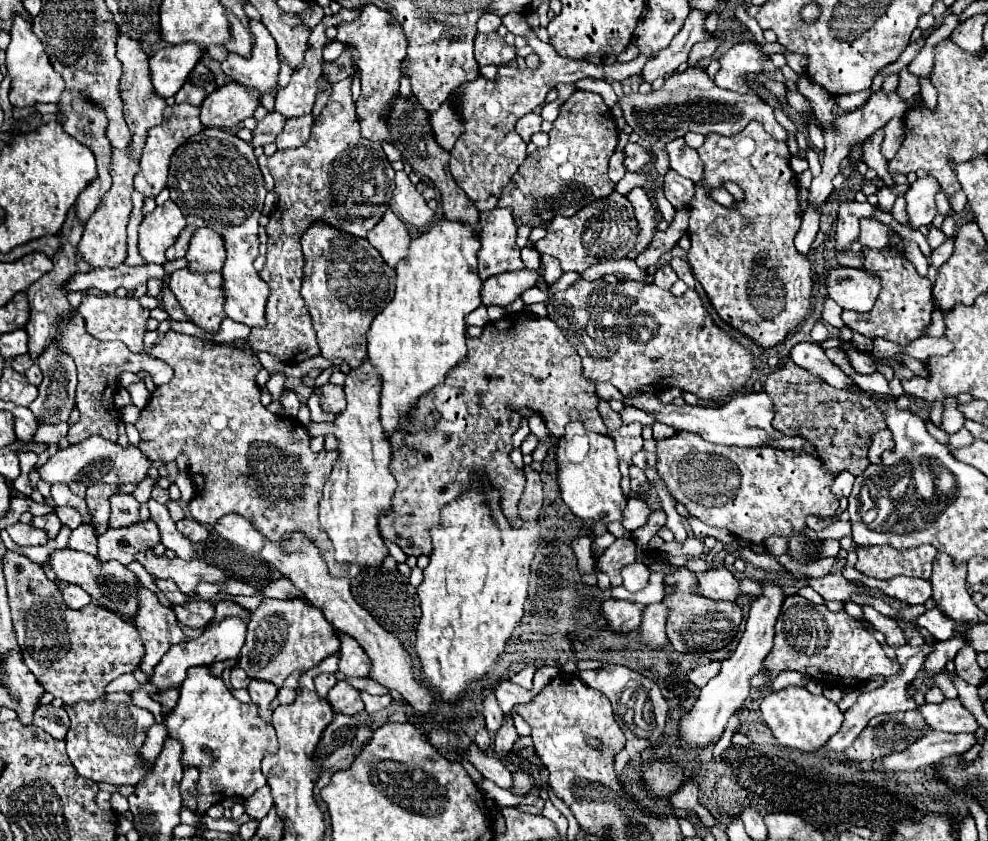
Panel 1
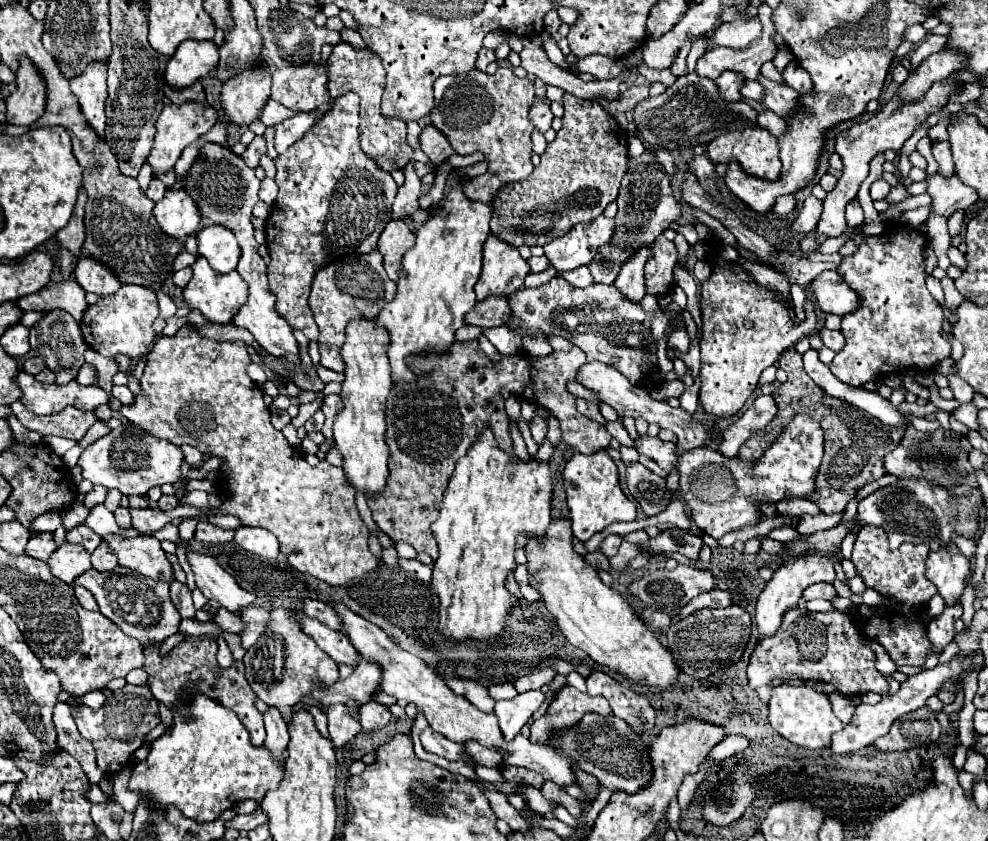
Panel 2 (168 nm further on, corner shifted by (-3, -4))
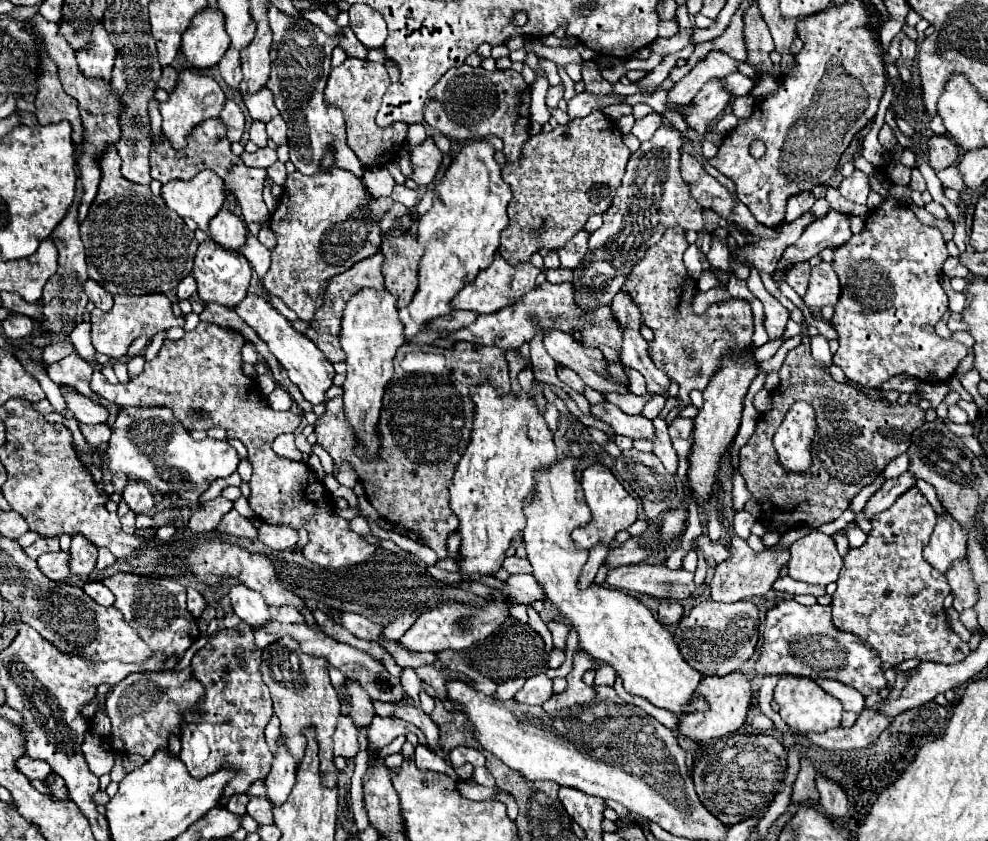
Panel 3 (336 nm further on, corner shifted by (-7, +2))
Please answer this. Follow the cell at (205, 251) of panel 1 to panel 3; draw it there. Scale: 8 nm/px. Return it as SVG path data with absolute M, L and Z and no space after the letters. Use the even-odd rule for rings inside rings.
M221 209L209 221L209 233L215 243L223 245L225 249L239 249L245 243L247 227L245 221L231 209Z

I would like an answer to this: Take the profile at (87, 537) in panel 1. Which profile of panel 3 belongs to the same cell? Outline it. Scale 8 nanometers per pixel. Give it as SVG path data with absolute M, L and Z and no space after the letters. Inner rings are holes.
M57 551L57 553L45 553L37 559L37 565L45 577L51 581L63 581L69 577L69 553Z

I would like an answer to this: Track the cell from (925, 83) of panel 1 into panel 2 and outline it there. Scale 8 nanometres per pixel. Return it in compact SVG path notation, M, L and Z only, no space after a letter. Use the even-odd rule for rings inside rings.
M941 119L937 125L933 125L929 129L931 141L947 141L947 125L949 125L949 119Z

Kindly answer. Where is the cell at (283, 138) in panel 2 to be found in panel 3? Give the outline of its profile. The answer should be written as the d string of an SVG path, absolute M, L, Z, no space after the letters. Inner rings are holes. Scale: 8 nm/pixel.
M273 117L269 123L267 123L267 135L273 143L277 145L285 145L287 143L287 125L285 121L281 121L281 117Z

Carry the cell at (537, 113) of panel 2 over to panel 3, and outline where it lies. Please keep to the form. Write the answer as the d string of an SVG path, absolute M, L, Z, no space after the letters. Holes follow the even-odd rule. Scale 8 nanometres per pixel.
M563 83L557 85L557 87L549 87L549 91L547 91L547 107L549 107L549 111L557 107L559 99L563 99L563 91L565 91Z

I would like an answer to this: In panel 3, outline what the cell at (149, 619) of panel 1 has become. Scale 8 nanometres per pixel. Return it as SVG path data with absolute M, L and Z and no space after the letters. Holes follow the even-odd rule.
M243 621L235 629L221 629L193 657L191 667L193 675L205 685L205 699L201 703L201 713L185 713L179 757L195 779L203 779L223 767L235 771L235 777L225 785L221 795L221 807L225 807L233 795L245 793L255 779L265 779L273 761L263 735L273 707L269 689L261 681L261 649L255 645L253 629ZM233 653L245 653L249 669L237 669Z

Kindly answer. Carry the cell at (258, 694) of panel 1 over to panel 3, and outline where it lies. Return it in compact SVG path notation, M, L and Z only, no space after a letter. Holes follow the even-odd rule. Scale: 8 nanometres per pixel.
M279 739L279 753L273 759L273 767L269 777L265 779L265 791L267 791L267 801L271 805L283 805L295 785L295 775L297 775L297 763L289 753L285 753L285 745Z

